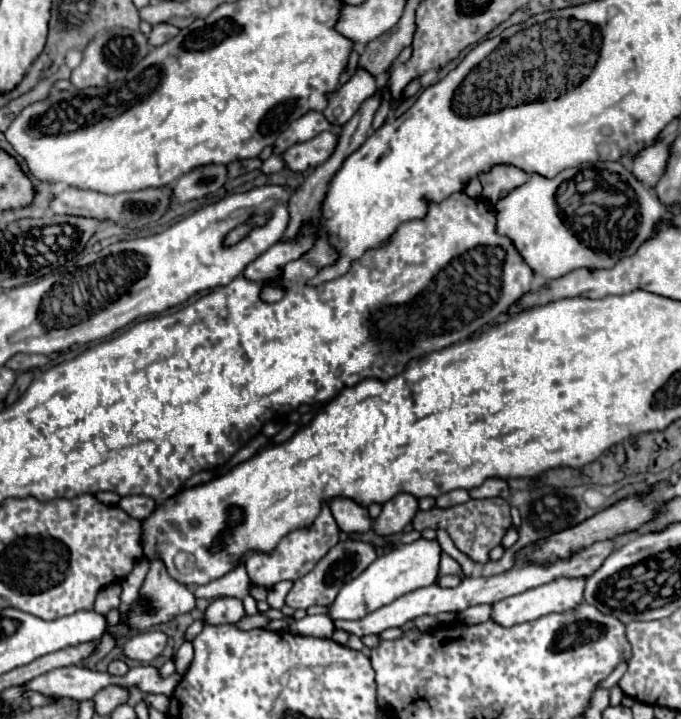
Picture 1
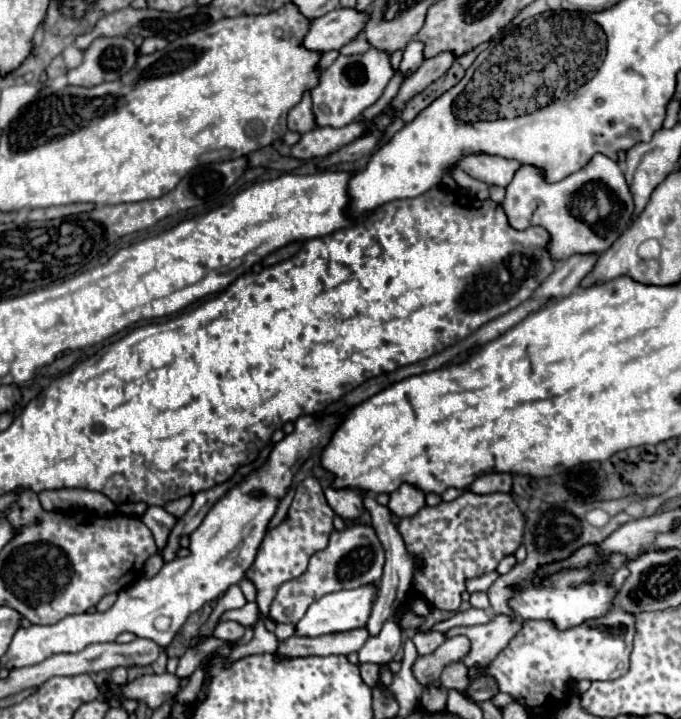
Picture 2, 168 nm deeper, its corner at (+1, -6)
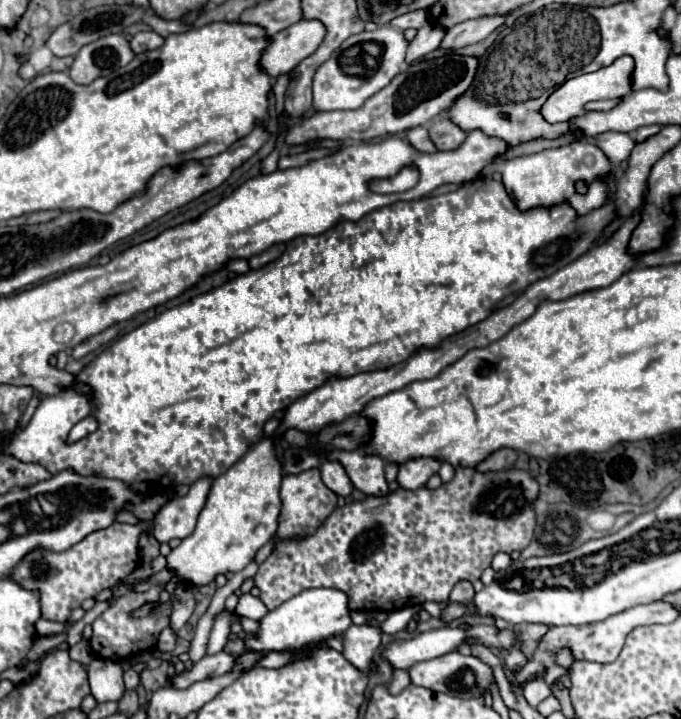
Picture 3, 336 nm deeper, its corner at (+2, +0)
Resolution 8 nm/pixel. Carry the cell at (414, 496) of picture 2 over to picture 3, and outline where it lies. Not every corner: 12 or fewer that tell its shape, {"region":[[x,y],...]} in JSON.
{"region":[[432,458],[410,460],[398,470],[398,486],[418,490],[440,468]]}

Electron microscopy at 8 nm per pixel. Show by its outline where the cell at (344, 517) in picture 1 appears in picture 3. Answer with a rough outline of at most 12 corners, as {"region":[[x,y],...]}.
{"region":[[322,462],[322,482],[334,494],[352,494],[350,478],[338,462]]}

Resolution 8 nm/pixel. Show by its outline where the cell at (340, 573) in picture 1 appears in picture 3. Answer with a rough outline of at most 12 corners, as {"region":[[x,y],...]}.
{"region":[[456,468],[336,508],[254,576],[268,610],[448,600],[530,544],[538,482]]}

